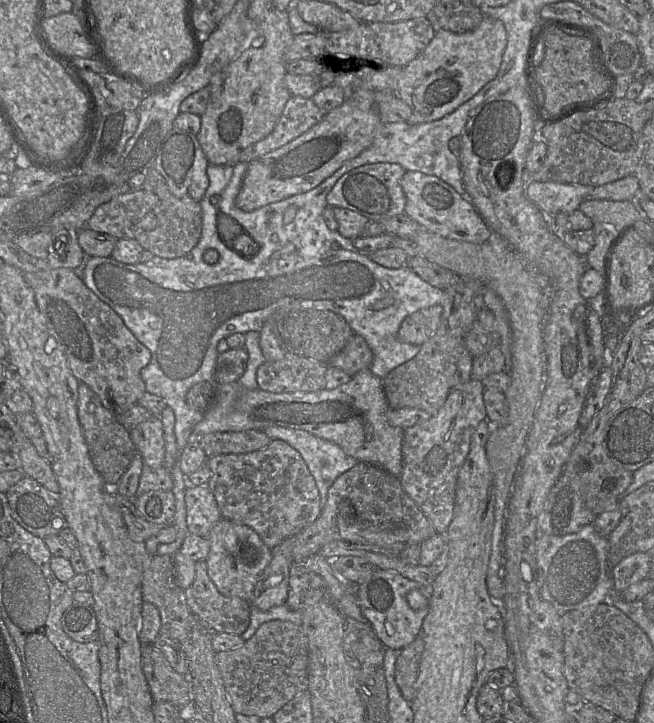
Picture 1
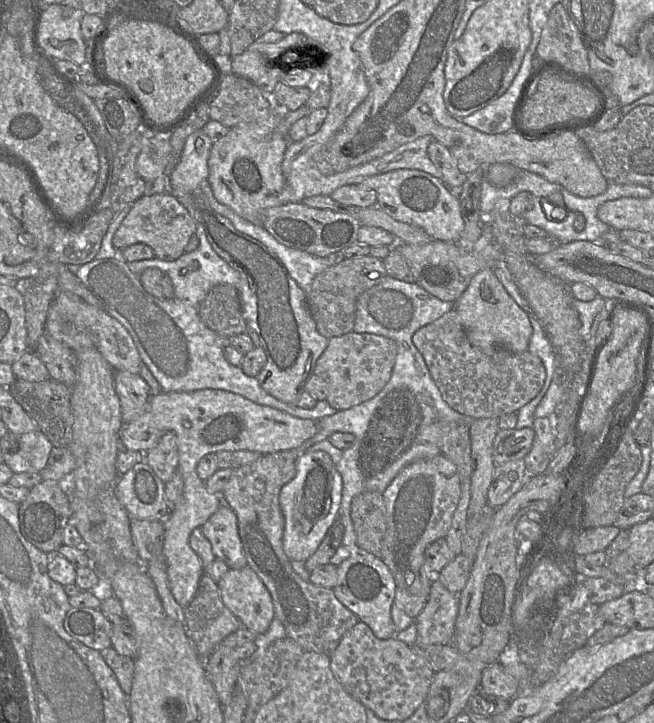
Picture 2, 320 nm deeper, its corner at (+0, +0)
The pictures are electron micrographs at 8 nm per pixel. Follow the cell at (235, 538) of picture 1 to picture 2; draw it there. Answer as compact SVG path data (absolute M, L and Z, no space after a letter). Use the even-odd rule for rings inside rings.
M248 565L229 569L218 582L218 588L223 604L239 619L242 627L255 634L269 629L275 618L272 597Z

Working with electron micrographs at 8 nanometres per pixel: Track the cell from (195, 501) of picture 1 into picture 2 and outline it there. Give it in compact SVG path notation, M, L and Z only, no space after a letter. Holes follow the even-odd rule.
M222 504L200 528L210 541L215 557L225 562L229 569L240 569L247 565L237 517L231 507Z

